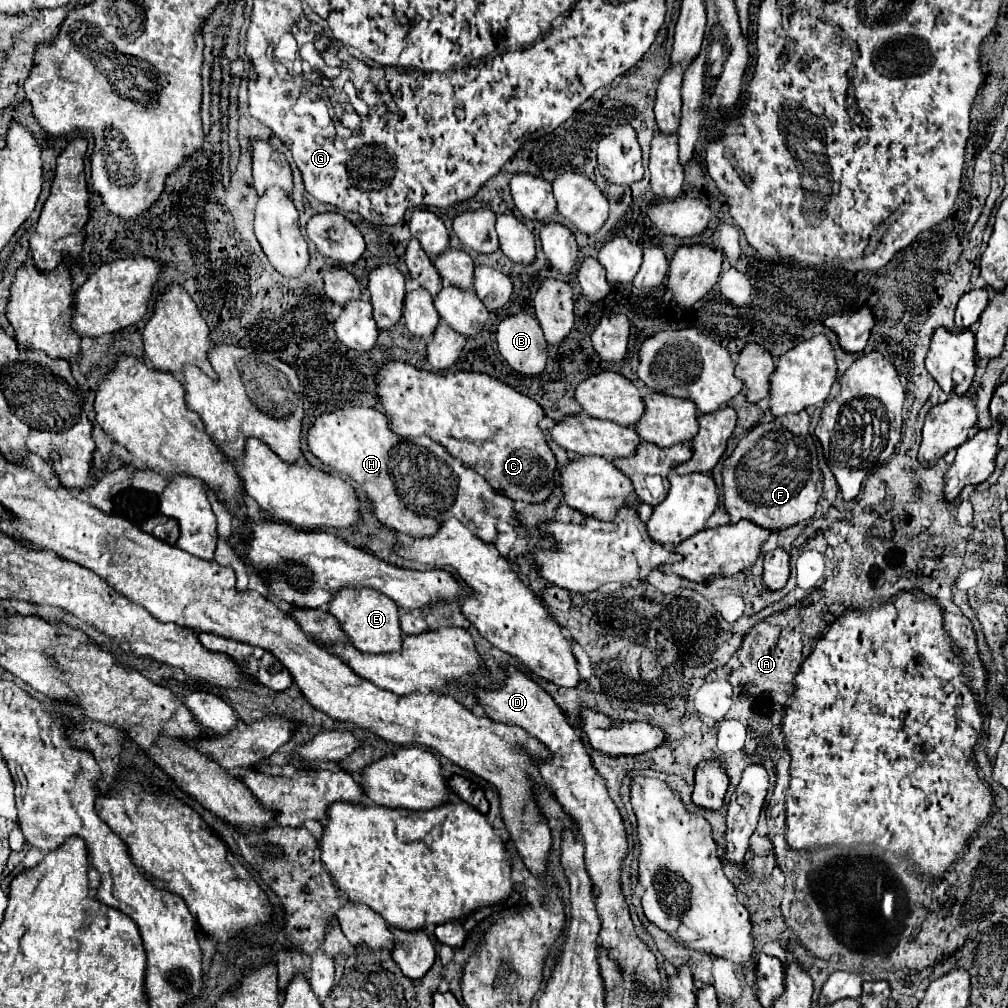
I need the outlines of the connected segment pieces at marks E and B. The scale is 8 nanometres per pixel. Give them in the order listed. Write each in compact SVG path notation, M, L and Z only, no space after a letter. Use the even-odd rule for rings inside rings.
M342 588L336 594L336 600L328 604L328 612L340 622L340 628L348 636L354 648L366 654L394 652L400 648L402 632L398 622L398 606L384 594L370 588Z
M532 314L506 316L496 328L496 342L502 358L520 374L540 374L546 368L546 340Z

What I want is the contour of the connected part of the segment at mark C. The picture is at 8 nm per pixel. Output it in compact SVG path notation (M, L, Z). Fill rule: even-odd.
M398 360L384 362L374 378L376 394L382 412L390 418L392 432L432 438L510 500L542 502L552 494L558 482L558 464L538 428L544 410L536 400L488 374L436 374Z

